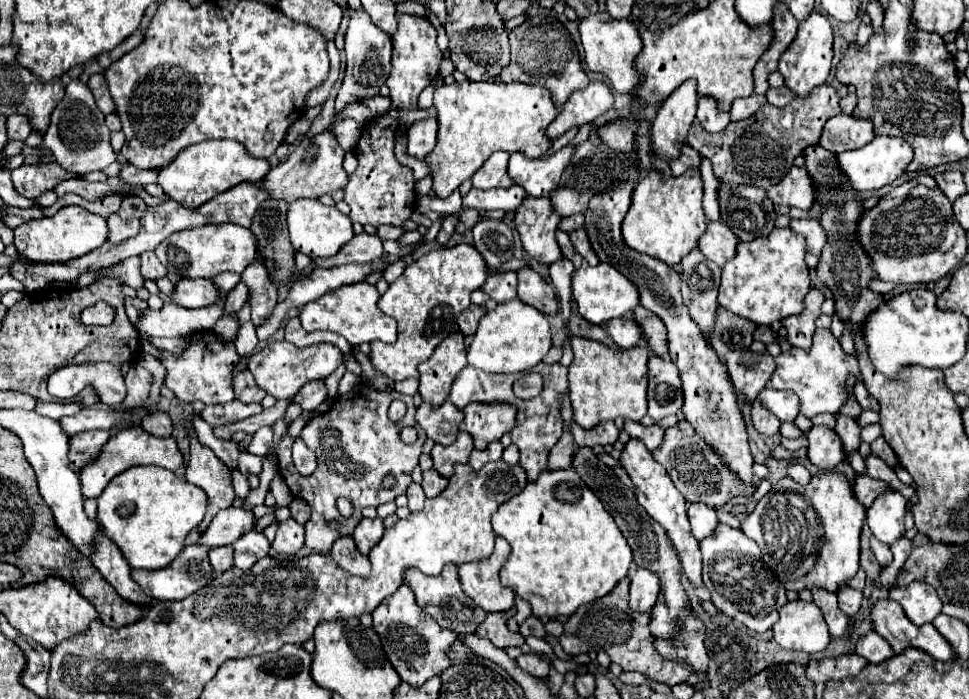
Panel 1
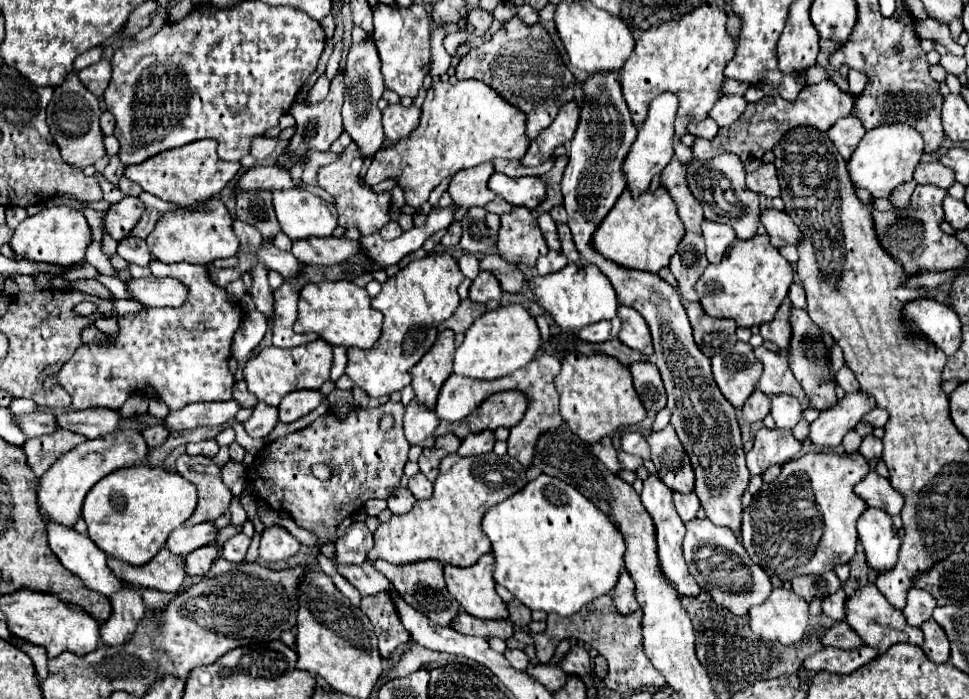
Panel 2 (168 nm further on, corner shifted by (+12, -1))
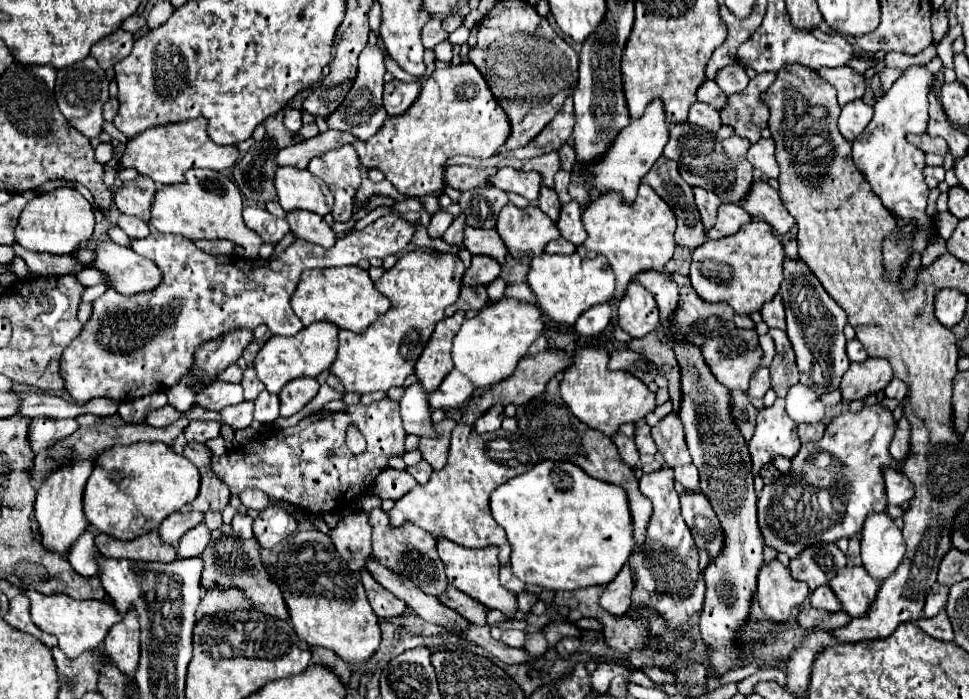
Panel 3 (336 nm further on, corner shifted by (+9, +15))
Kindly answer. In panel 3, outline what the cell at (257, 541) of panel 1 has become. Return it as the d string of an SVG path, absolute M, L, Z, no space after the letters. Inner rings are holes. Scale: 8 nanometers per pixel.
M237 512L237 514L233 516L231 526L233 526L235 536L239 536L239 538L251 538L251 536L253 536L253 530L251 530L251 526L253 526L253 518L247 516L247 514Z

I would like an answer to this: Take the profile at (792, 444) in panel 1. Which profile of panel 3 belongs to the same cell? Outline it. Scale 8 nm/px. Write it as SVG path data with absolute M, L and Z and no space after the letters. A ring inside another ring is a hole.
M777 398L773 406L759 410L757 428L749 440L753 474L759 474L759 470L775 456L793 458L795 452L799 452L799 446L801 442L797 436L797 424L787 416L783 398Z

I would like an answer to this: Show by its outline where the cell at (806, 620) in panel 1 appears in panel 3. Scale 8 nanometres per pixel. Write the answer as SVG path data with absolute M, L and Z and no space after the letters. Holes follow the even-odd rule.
M779 560L765 562L759 572L757 600L761 610L777 622L787 622L793 608L807 600L809 588L805 582L797 582L789 568Z

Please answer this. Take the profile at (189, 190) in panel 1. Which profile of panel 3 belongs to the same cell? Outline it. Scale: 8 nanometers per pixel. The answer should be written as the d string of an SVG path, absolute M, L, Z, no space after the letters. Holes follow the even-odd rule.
M203 116L195 120L187 120L183 124L163 124L163 128L149 128L147 132L135 136L135 140L127 142L125 154L121 156L123 168L135 168L139 174L149 176L155 184L179 184L185 180L185 170L189 168L211 168L211 170L225 170L231 168L239 152L235 146L219 146L205 134Z

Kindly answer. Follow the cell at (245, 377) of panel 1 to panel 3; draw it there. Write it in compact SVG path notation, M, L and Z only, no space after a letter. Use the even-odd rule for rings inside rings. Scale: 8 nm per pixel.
M247 368L247 370L243 372L241 386L245 388L245 400L255 400L255 398L259 396L259 392L265 390L265 384L257 378L255 368Z

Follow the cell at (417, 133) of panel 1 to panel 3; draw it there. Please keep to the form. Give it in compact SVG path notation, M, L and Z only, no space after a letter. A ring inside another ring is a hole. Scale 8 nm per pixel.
M391 80L385 84L385 90L383 90L383 108L387 110L389 116L399 116L417 100L419 92L421 92L421 86L415 82Z

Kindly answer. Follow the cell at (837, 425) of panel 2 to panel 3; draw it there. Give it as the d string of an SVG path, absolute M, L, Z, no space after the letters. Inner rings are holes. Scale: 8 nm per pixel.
M869 358L859 364L851 364L841 380L843 402L865 398L867 394L877 394L893 380L891 364L883 358Z

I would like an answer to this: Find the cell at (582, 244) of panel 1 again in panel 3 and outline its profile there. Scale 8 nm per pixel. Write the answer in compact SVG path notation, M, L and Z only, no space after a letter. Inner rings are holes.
M567 202L561 206L561 214L557 220L557 226L561 230L561 236L575 246L581 246L585 242L585 228L581 222L581 206L577 202Z

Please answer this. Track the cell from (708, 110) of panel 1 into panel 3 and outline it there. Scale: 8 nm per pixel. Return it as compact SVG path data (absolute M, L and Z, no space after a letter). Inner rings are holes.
M695 102L691 106L689 112L689 122L707 128L709 132L717 132L721 128L721 120L719 120L719 112L715 108L711 108L709 104L703 102Z

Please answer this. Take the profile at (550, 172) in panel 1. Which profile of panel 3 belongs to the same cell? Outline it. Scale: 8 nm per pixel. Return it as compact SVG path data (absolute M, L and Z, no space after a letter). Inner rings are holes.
M501 168L495 176L491 176L491 184L503 192L515 192L535 202L541 188L541 176L537 172L521 172L515 168Z

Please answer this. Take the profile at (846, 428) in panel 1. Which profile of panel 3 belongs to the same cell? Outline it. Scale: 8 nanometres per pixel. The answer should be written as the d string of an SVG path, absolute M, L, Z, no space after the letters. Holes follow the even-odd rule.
M785 258L783 262L783 282L779 294L783 296L787 314L787 336L793 344L799 368L799 382L813 388L819 396L839 388L843 374L849 368L849 358L845 354L843 326L847 324L845 310L825 292L819 280L813 276L811 268L801 258Z

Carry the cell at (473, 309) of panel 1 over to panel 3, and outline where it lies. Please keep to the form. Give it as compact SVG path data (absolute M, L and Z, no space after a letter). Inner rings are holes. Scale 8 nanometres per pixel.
M463 286L461 288L461 296L457 300L457 308L461 310L481 310L483 306L487 306L489 302L489 296L487 296L487 290L485 286Z

